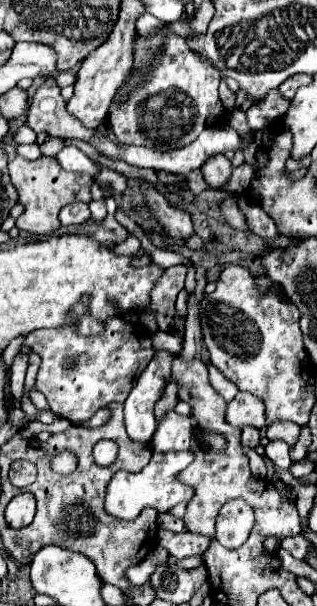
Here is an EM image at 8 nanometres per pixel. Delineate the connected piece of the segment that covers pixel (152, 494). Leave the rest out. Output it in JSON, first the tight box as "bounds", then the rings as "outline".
{"bounds":[105,450,195,520],"outline":[[[185,450],[185,452],[153,452],[151,462],[139,474],[117,472],[113,476],[113,480],[109,482],[109,486],[107,486],[105,510],[115,518],[133,520],[147,506],[155,508],[157,512],[167,512],[179,502],[189,502],[193,492],[191,492],[189,486],[177,482],[175,474],[181,472],[185,466],[189,466],[193,462],[193,458],[195,458],[193,450]]]}

